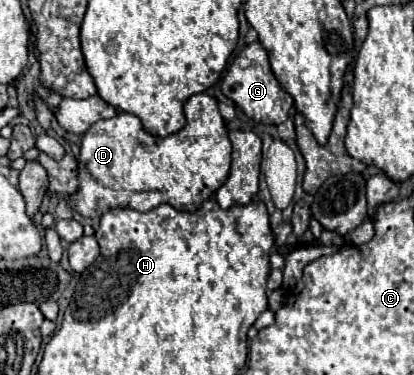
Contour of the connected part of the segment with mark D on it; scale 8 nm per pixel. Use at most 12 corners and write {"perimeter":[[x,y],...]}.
{"perimeter":[[217,101],[155,139],[135,115],[87,129],[69,207],[195,213],[228,178]]}

